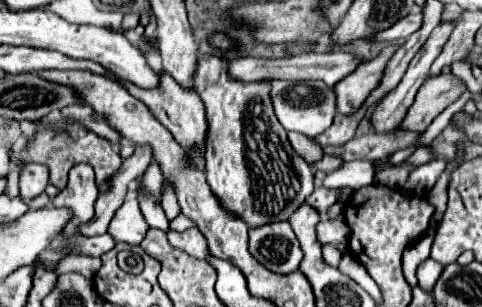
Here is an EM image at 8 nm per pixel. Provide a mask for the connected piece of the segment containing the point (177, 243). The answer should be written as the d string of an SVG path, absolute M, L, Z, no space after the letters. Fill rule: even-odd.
M194 227L194 229L188 229L184 233L176 233L176 231L168 231L168 241L172 247L176 249L182 249L186 251L188 255L194 255L198 259L206 259L210 255L208 251L208 243L206 243L206 237Z

